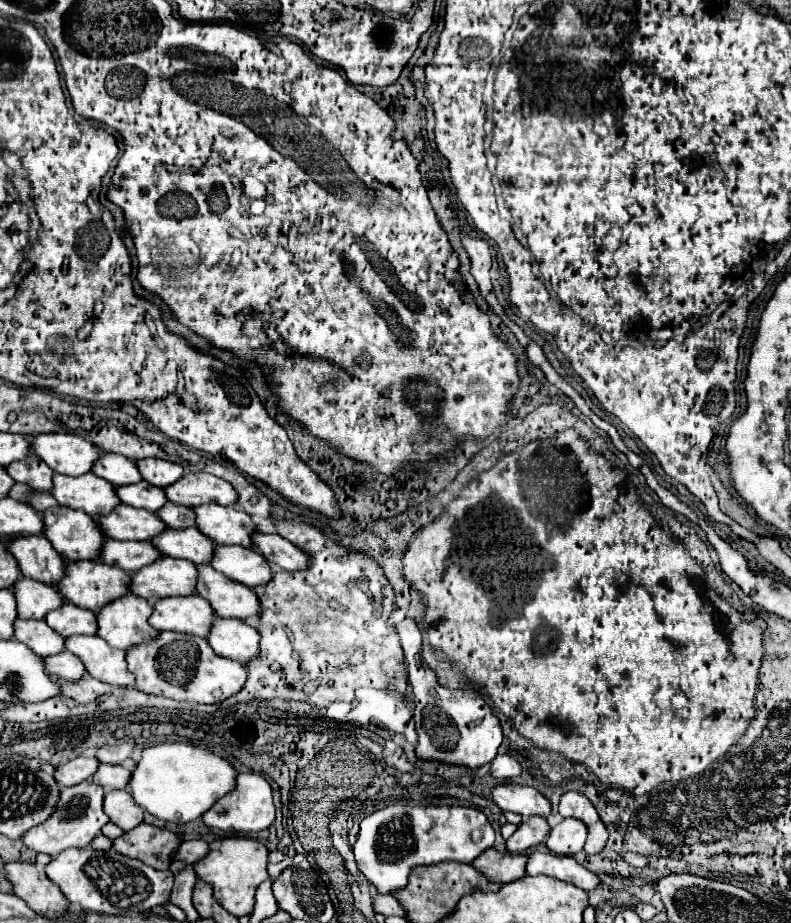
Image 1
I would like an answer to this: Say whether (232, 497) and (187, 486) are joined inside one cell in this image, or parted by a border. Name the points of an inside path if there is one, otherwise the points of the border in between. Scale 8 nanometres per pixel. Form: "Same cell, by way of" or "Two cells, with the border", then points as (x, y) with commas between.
Same cell, by way of (210, 491)

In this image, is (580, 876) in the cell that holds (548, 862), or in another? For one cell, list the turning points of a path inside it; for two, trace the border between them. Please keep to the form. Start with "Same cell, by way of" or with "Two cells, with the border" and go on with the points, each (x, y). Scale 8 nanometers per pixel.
Same cell, by way of (564, 866)

